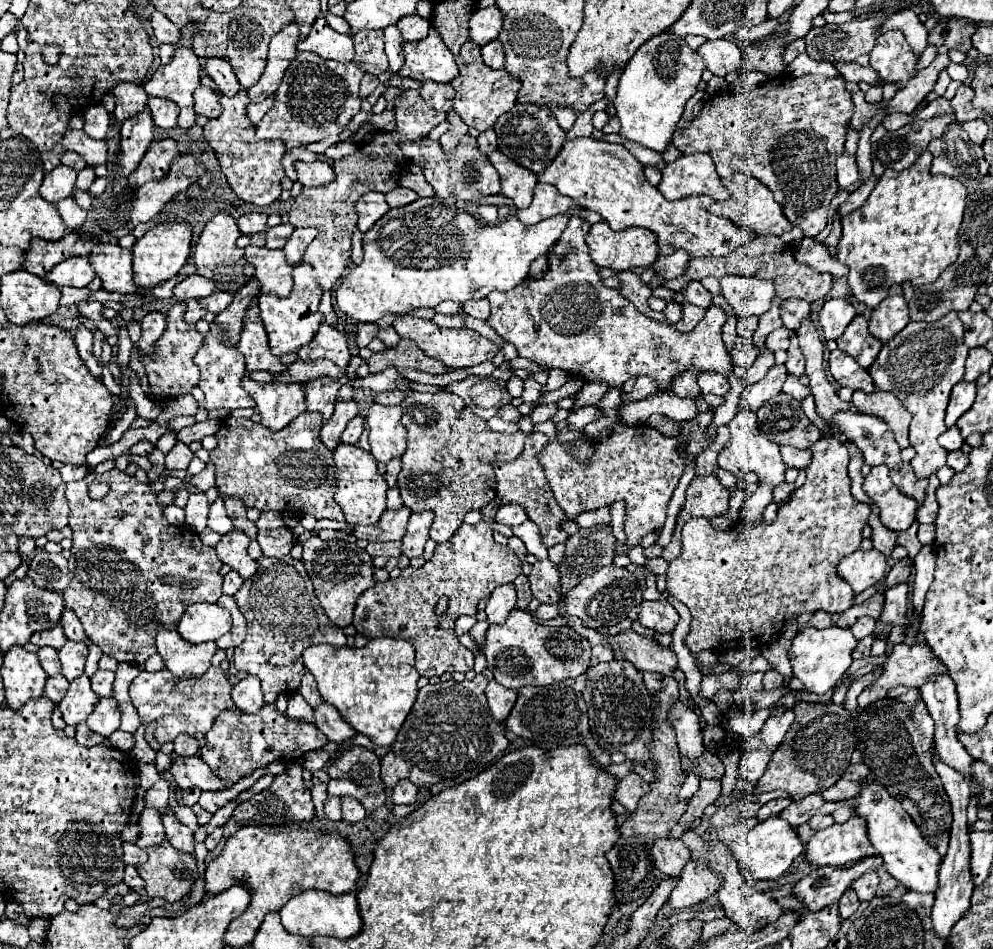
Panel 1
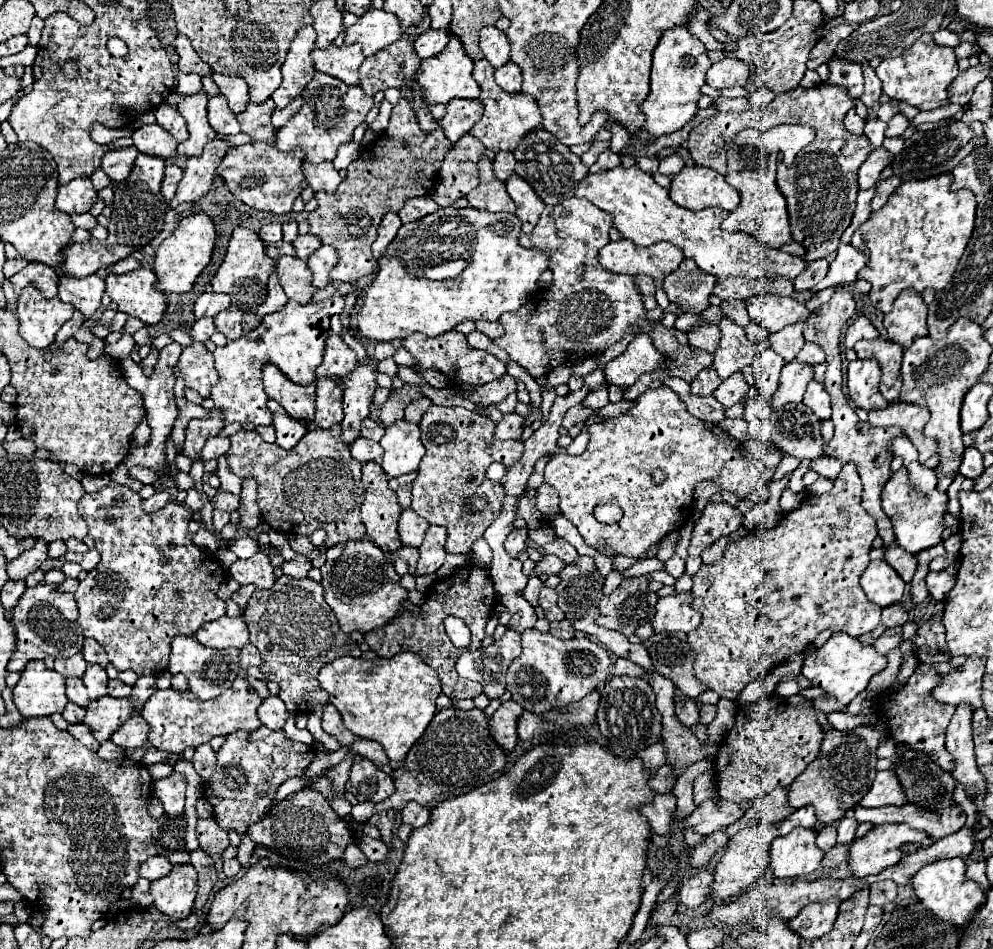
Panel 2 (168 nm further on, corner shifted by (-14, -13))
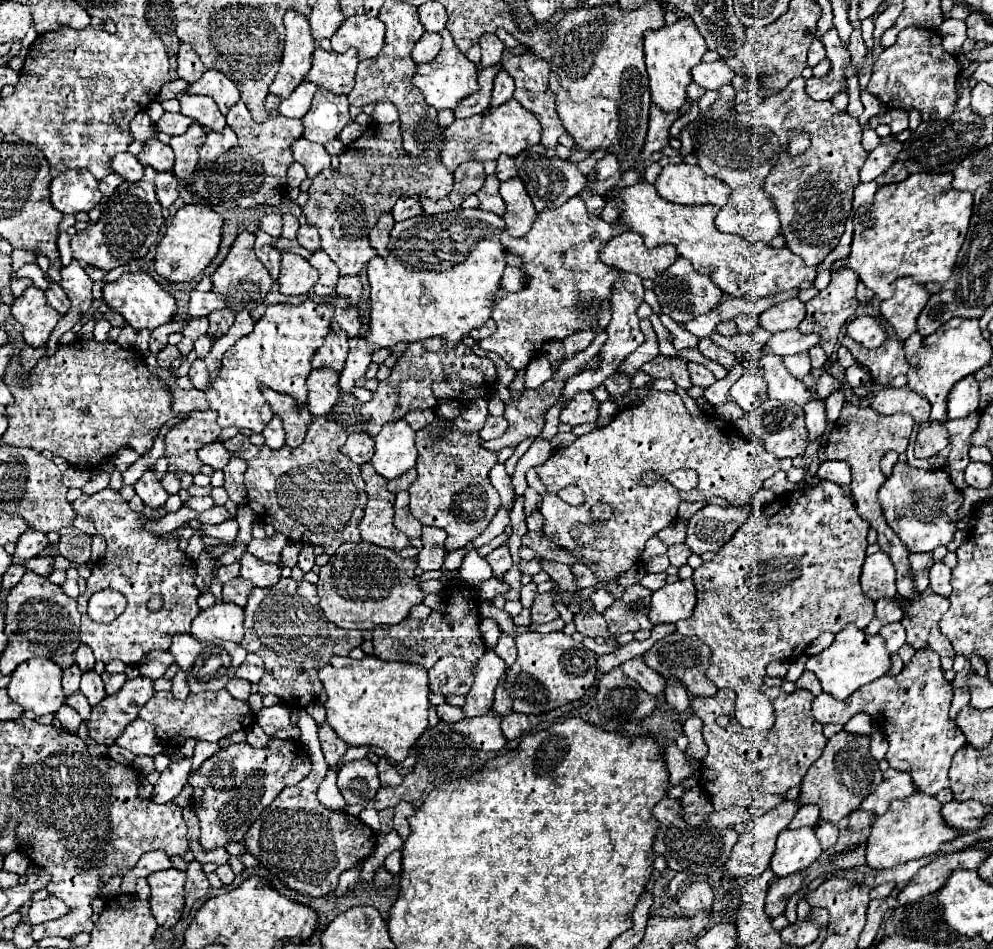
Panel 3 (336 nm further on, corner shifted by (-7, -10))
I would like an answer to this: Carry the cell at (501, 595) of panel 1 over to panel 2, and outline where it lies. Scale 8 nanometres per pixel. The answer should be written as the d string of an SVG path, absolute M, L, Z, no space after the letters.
M507 628L503 638L475 652L465 652L455 670L459 676L473 678L483 686L489 698L499 698L505 692L505 674L511 658L517 658L521 650L521 632Z

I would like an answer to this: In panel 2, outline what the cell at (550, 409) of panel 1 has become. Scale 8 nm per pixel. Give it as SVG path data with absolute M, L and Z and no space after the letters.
M575 406L575 408L567 410L567 414L565 414L565 418L563 418L563 426L565 426L565 428L571 428L571 426L575 426L575 424L579 424L579 422L585 422L591 414L593 414L593 408Z

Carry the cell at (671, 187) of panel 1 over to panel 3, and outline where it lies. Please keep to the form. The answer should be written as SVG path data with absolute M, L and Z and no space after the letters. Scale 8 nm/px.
M666 165L654 183L660 197L680 205L718 205L722 207L730 189L720 179L708 177L698 165Z

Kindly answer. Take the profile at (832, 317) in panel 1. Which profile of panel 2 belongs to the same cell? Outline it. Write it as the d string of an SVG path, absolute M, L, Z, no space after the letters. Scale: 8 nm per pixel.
M859 316L859 318L847 328L847 332L845 332L845 348L853 348L855 342L859 342L859 340L863 340L863 338L871 340L871 338L877 338L877 336L879 336L879 334L877 334L875 326L873 326L865 316Z

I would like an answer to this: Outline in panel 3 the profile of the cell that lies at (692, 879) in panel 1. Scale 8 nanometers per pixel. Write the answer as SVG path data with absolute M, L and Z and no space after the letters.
M798 797L796 799L784 799L778 807L774 807L766 815L754 817L752 821L748 821L744 833L738 837L738 843L736 843L734 851L732 851L732 857L726 863L726 873L730 877L746 877L746 875L758 877L770 865L770 859L772 859L774 851L776 851L776 837L778 837L778 833L788 827L790 819L798 813L798 809L800 809Z

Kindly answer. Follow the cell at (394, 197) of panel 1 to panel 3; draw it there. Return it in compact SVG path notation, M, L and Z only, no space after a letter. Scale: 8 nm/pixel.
M400 197L396 201L396 205L392 207L392 215L394 215L394 221L406 221L410 217L416 217L422 213L422 207L420 207L420 201L414 199L414 197Z

